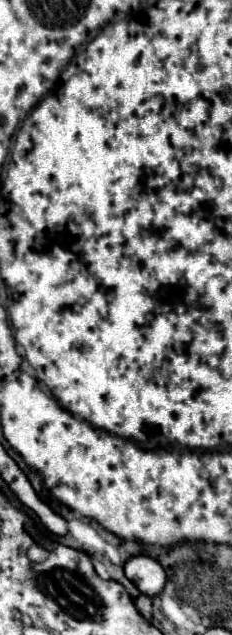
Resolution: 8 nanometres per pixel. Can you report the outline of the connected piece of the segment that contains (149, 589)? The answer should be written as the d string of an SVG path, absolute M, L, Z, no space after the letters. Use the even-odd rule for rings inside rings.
M145 555L131 557L125 563L125 575L129 581L135 583L135 587L143 595L149 595L149 597L159 595L165 587L165 581L167 581L163 567L155 559L149 559Z

